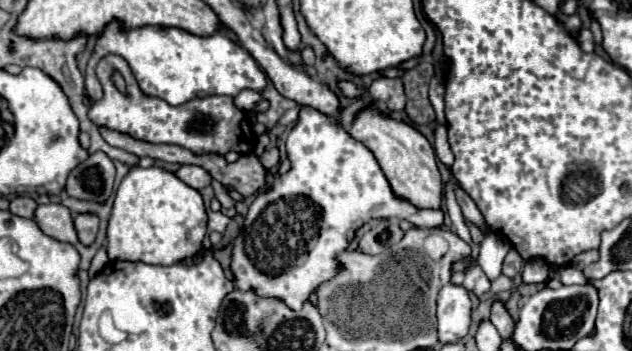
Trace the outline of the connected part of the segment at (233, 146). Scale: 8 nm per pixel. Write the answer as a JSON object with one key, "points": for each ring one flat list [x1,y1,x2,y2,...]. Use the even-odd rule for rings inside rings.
{"points":[[113,54,105,56,97,64,97,78,105,90,105,96,99,102,93,102,89,110,89,118,97,126,107,126,119,132,127,132,133,138,141,138,153,144,177,144,191,150,197,156,203,156,203,154,225,156,227,152,233,152,233,150,237,154,249,154,255,148,257,138,251,124,249,124,249,148,239,148,241,136,245,136,243,126,247,124,247,120,245,120,245,114,233,104,231,96,205,96,205,98,193,98,179,106,171,106,161,98,153,98,141,92,125,60],[113,72,119,72,125,78,127,92,129,92,127,96,115,88]]}

